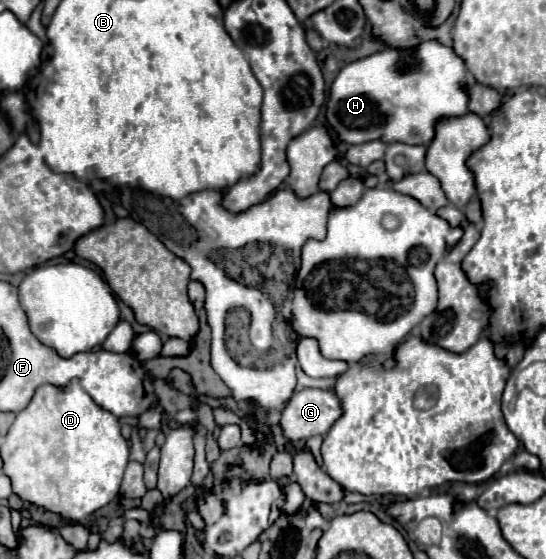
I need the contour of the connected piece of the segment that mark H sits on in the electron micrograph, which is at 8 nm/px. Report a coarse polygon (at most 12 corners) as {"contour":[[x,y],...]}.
{"contour":[[436,40],[344,66],[326,120],[346,144],[430,144],[468,112],[462,58]]}

